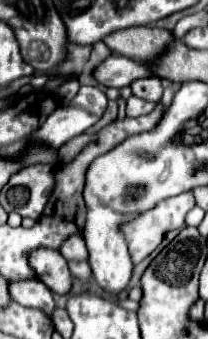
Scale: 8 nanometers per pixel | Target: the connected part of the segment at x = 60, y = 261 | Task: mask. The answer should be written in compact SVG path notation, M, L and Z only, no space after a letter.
M39 248L29 256L31 268L37 272L39 280L49 286L55 294L67 294L73 286L73 274L67 266L67 260L57 250Z

